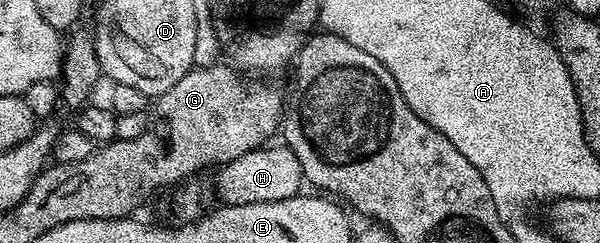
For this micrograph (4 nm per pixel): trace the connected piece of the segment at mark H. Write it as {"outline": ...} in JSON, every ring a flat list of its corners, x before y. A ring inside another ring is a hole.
{"outline":[[260,146,255,151,244,153,244,157,236,157,236,161,228,161,217,168,218,195,222,198,219,200,225,206,284,201,303,190,303,160,299,158,296,151,294,156,294,151,290,147,270,146]]}

